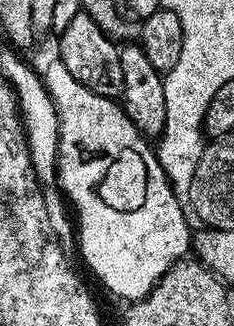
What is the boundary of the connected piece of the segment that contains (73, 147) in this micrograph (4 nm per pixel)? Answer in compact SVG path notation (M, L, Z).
M55 58L41 77L59 113L58 183L66 199L79 211L77 237L81 260L91 264L91 272L123 302L145 298L153 286L178 260L193 248L193 228L183 217L184 205L175 197L165 170L158 168L159 158L148 137L135 129L127 113L112 97L89 90L69 74L62 60Z

